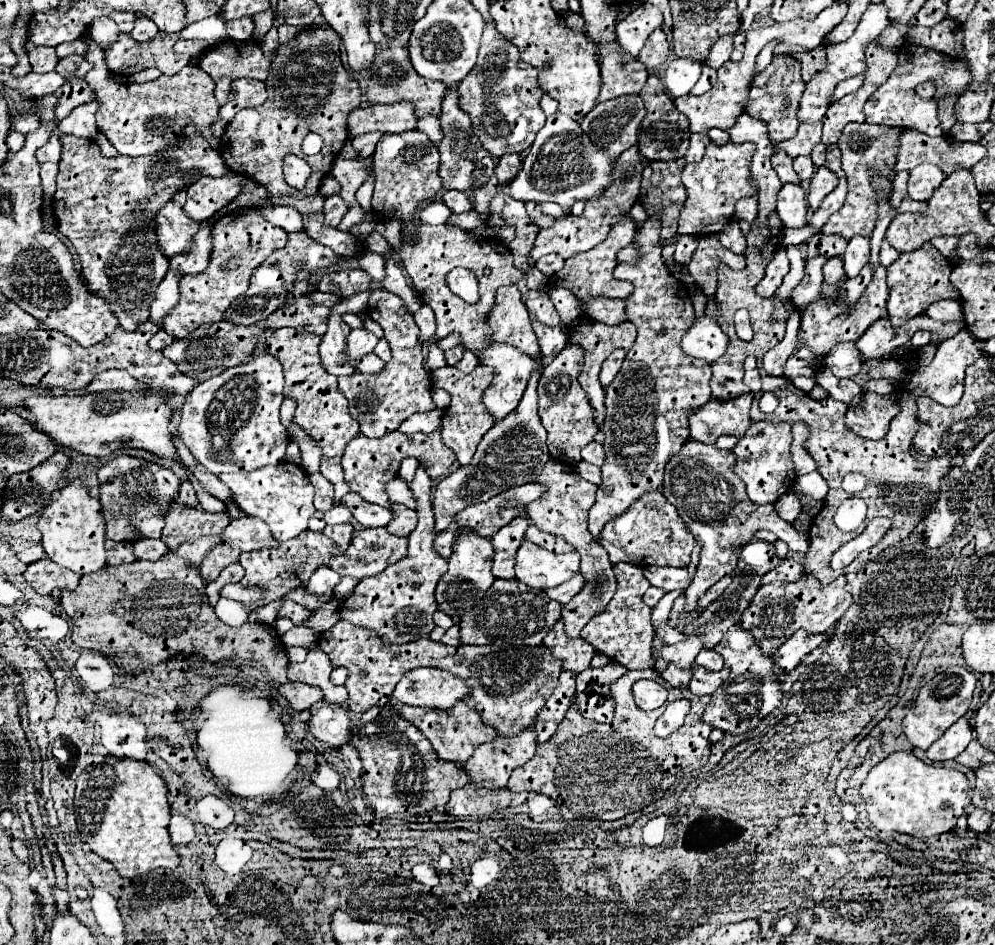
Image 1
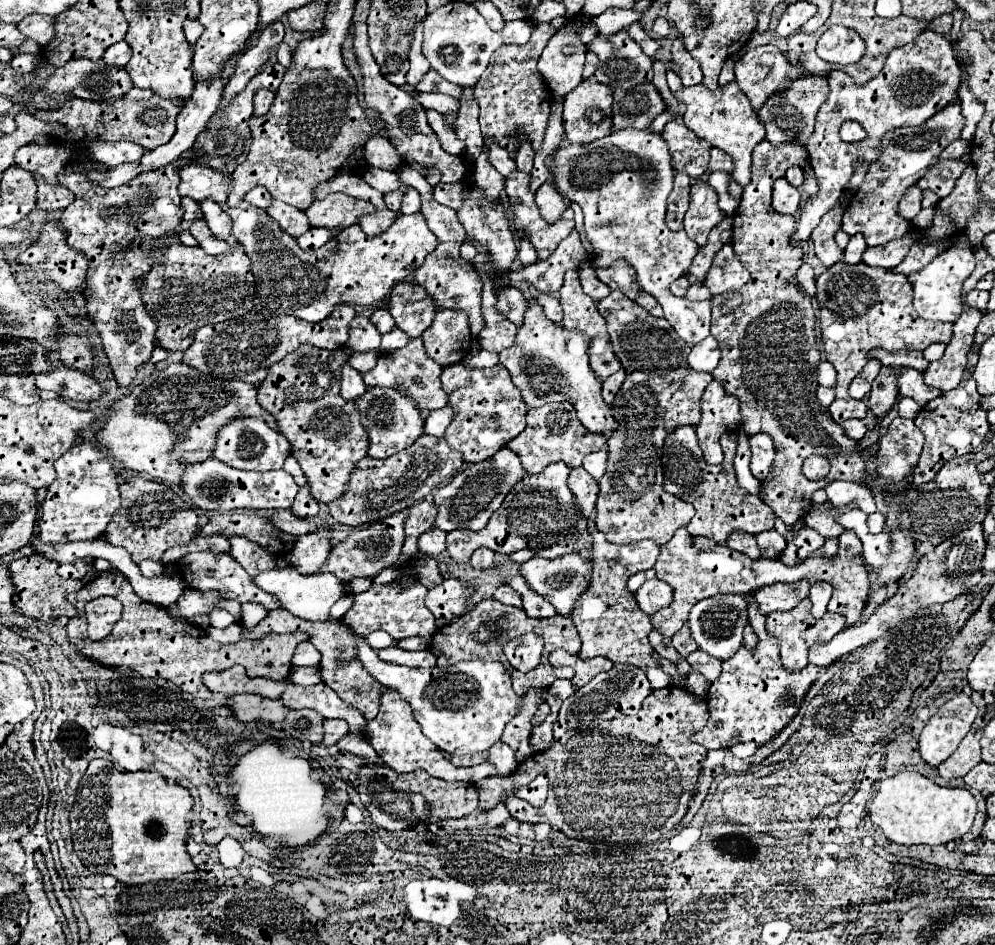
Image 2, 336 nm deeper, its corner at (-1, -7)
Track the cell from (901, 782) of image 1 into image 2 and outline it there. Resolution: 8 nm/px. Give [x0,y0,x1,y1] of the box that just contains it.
[871,772,977,844]

